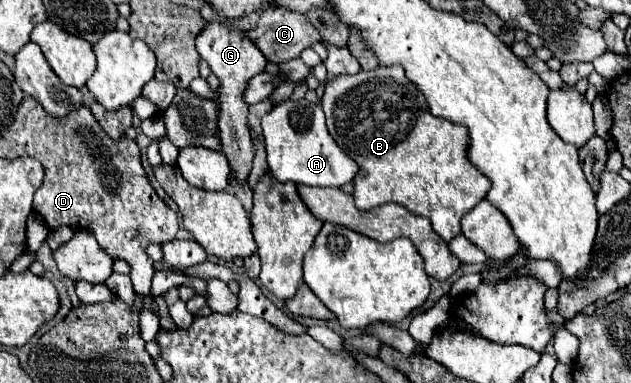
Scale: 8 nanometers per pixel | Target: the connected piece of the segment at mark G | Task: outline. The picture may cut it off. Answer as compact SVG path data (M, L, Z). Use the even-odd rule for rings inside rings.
M208 23L206 25L206 29L196 37L196 51L210 65L212 73L220 79L222 101L218 103L220 105L218 129L220 129L220 137L222 137L222 153L228 157L230 167L236 171L236 177L246 179L250 175L250 169L252 169L254 147L252 147L250 129L246 127L248 105L242 101L242 89L246 89L246 81L250 81L250 77L264 71L268 61L262 55L262 51L250 39L246 39L242 35L242 31L232 33L222 23Z

